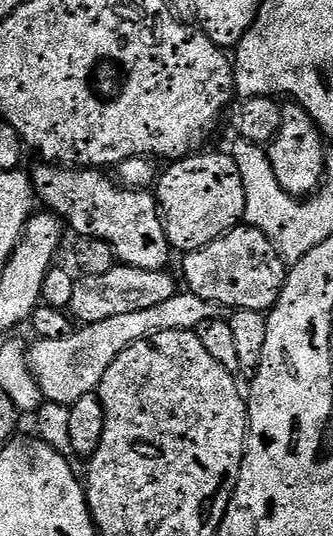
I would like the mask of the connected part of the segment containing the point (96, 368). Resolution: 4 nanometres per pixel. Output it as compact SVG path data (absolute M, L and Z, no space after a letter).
M180 290L174 298L169 298L158 306L150 306L150 310L118 314L114 318L105 318L102 322L77 327L77 332L72 332L69 336L60 336L57 340L40 340L36 345L33 343L28 349L28 364L32 367L45 401L59 406L71 406L83 395L99 389L106 370L114 366L114 358L118 358L122 350L134 346L134 342L149 340L154 334L174 330L191 332L202 326L202 322L220 316L221 312L219 304L206 302L193 292Z

